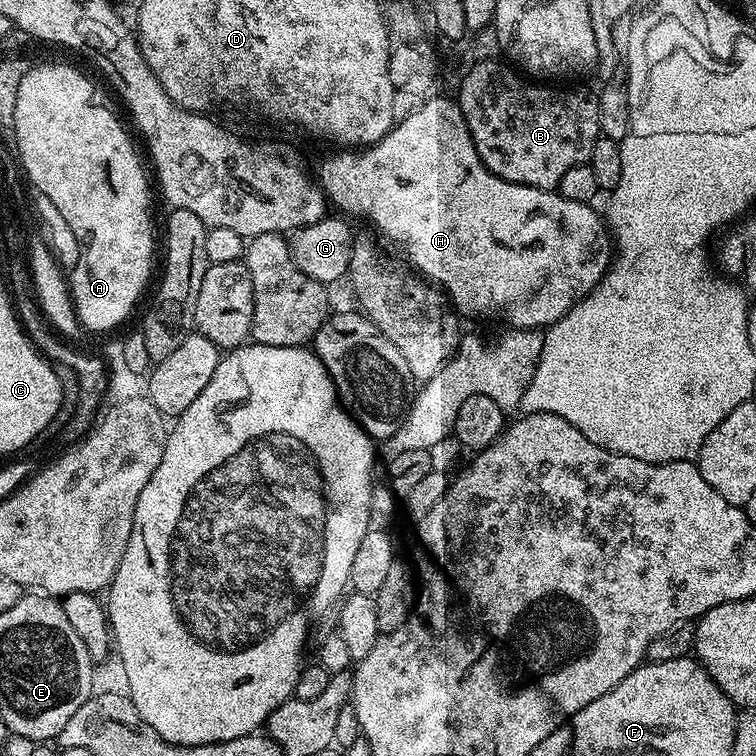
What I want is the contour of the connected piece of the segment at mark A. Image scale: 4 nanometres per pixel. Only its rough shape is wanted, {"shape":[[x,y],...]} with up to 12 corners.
{"shape":[[68,64],[32,66],[15,151],[80,244],[70,283],[108,332],[152,276],[140,156]]}

